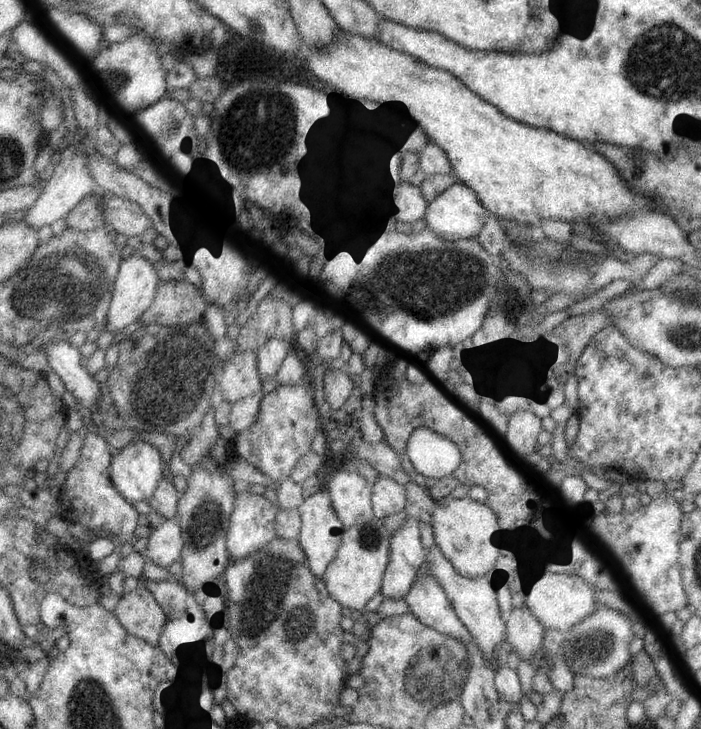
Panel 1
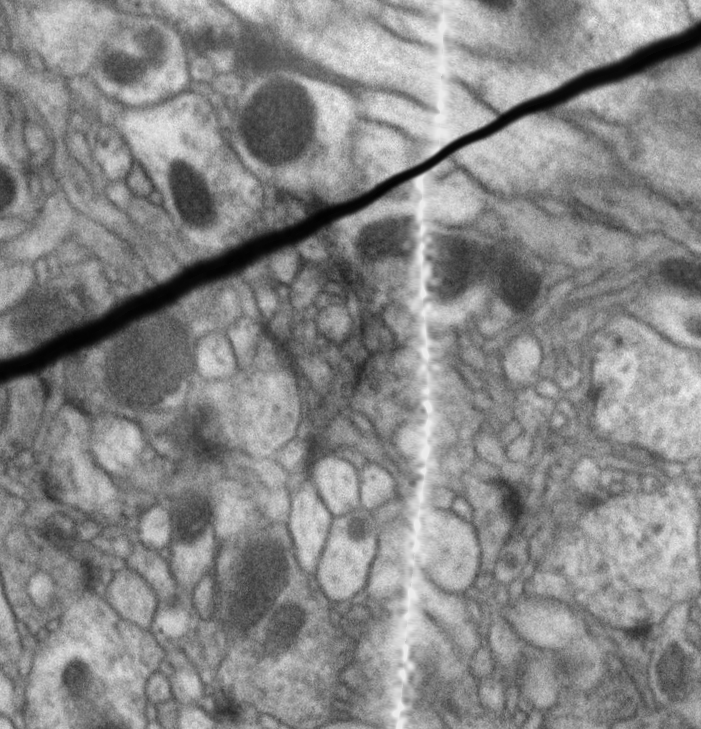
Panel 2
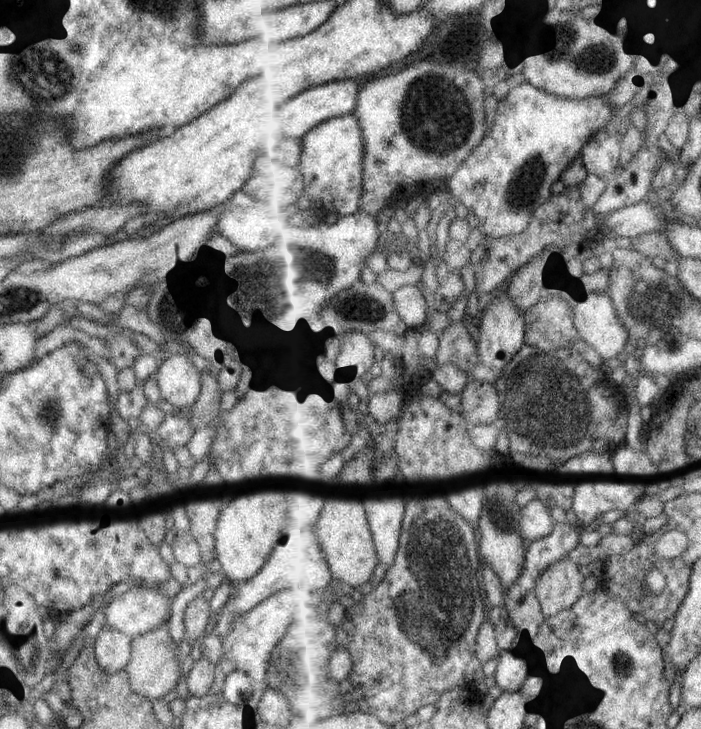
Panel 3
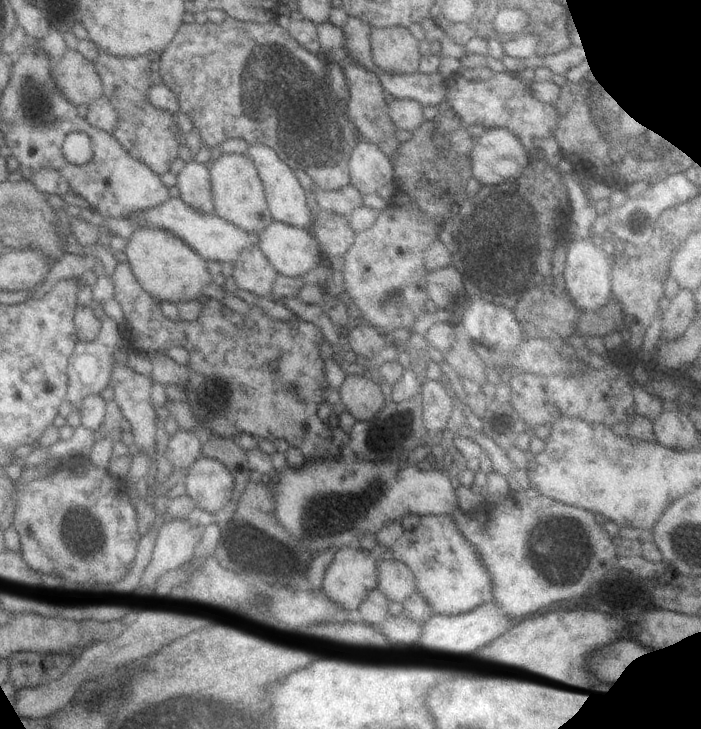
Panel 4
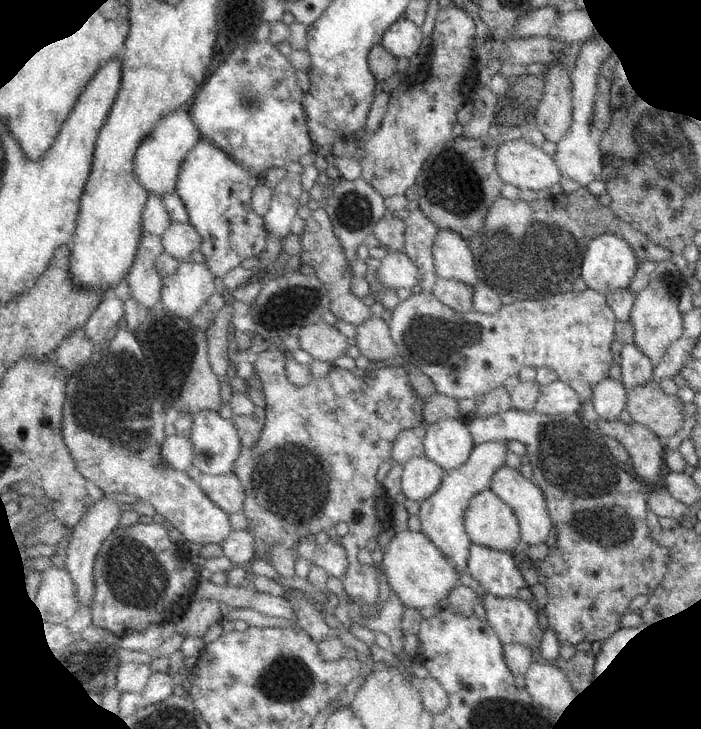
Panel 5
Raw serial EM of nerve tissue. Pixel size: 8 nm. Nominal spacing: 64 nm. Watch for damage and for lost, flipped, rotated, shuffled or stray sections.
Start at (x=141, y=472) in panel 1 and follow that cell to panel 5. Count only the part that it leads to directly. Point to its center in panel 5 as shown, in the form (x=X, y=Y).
(x=609, y=266)

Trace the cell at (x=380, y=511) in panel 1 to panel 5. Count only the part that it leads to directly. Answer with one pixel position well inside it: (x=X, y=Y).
(x=422, y=476)

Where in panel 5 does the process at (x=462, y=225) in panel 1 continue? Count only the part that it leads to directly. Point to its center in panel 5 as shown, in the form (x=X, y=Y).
(x=186, y=291)

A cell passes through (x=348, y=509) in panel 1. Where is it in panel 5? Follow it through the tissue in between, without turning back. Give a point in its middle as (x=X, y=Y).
(x=448, y=442)

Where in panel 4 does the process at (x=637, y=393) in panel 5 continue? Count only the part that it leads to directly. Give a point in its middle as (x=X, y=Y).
(x=395, y=50)

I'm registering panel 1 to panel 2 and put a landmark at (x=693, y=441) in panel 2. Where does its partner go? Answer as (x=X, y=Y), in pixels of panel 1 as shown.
(x=675, y=459)

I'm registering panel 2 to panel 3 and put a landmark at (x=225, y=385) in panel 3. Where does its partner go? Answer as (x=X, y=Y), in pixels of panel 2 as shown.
(x=473, y=358)

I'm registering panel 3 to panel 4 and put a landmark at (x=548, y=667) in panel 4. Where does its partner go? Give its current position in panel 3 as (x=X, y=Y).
(x=368, y=16)

